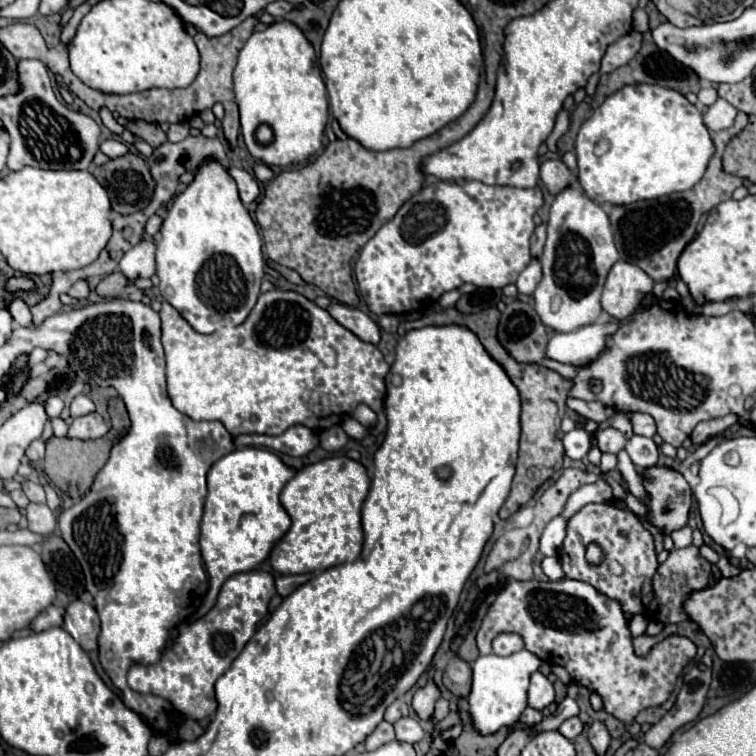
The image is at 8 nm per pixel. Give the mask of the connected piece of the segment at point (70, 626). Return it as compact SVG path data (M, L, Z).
M73 601L65 609L63 629L89 653L97 649L97 637L101 631L101 621L93 605L83 601Z

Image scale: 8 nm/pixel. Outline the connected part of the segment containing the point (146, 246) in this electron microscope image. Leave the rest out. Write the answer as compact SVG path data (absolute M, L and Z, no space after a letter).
M143 239L137 247L133 247L123 255L119 267L127 279L153 277L155 275L155 243L151 239Z

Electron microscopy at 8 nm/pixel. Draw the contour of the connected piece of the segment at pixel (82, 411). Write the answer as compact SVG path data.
M77 395L73 399L73 403L69 405L71 409L71 417L81 417L81 415L87 415L87 413L93 413L95 411L95 405L89 397L83 397L83 395Z

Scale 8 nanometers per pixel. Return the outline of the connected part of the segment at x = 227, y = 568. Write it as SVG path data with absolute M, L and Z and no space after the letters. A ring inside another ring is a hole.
M259 447L235 449L211 467L207 473L207 501L199 535L201 555L209 573L209 589L189 622L209 612L227 577L257 569L269 557L273 545L289 531L291 519L283 509L279 495L293 475L293 469L289 469L275 453Z

